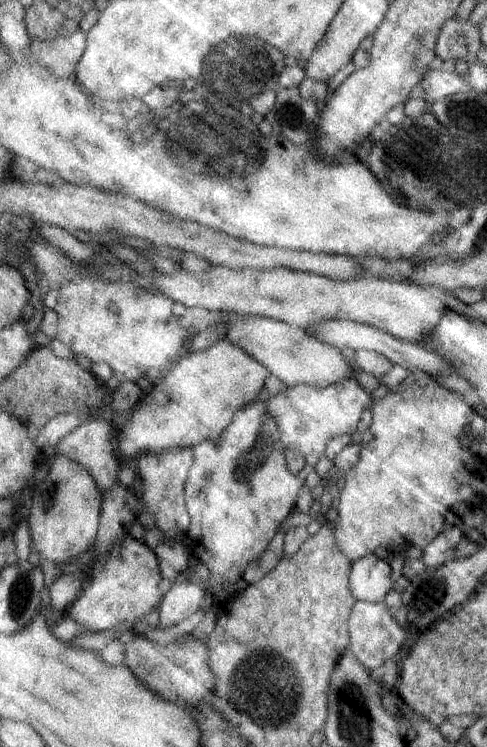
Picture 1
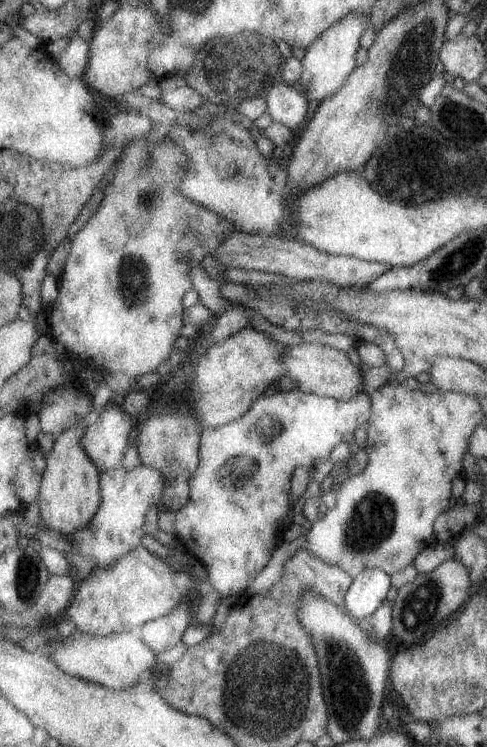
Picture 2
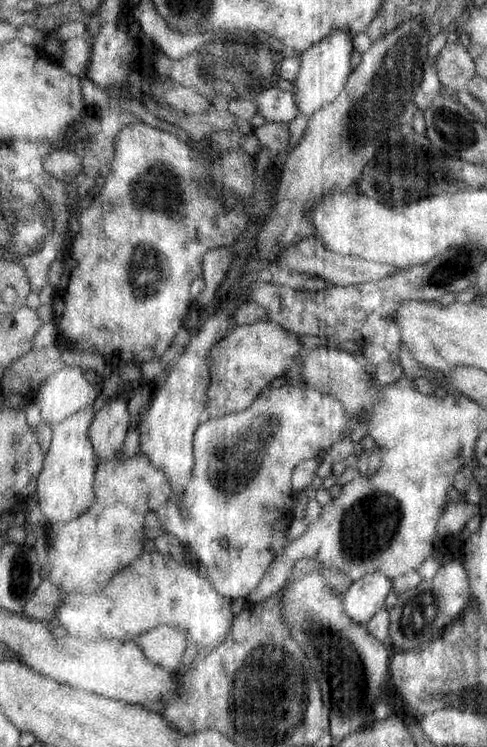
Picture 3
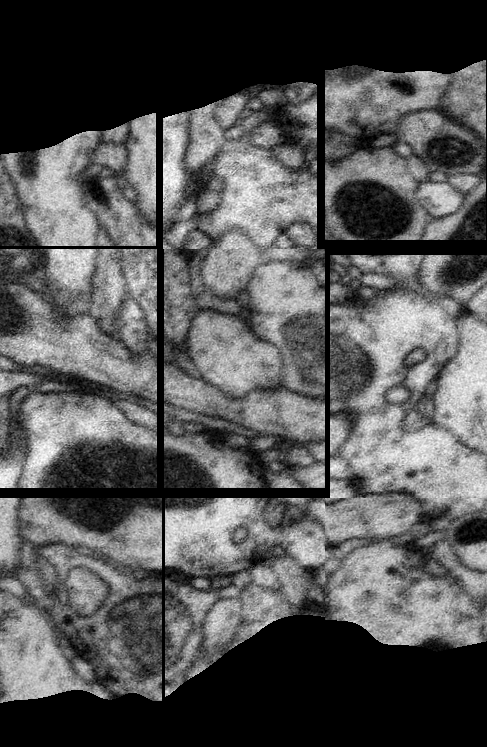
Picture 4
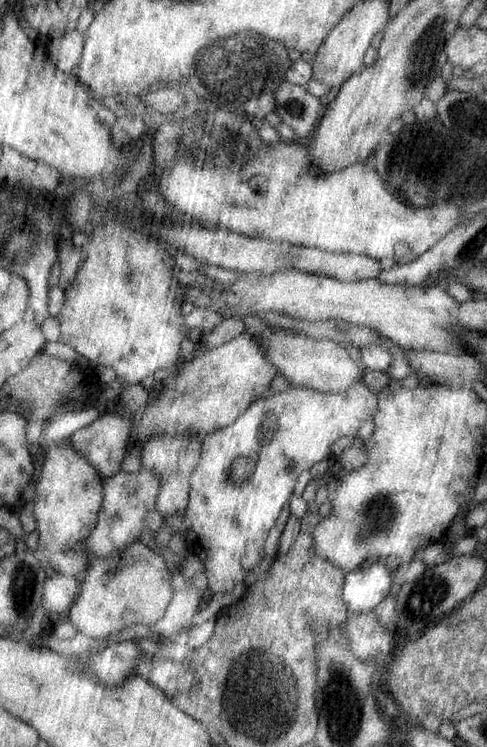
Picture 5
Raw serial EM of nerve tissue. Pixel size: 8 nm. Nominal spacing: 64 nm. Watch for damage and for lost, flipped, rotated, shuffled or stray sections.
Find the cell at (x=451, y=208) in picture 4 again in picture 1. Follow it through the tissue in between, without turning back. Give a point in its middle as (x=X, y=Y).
(x=372, y=577)

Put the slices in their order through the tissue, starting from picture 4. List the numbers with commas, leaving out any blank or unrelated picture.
4, 3, 2, 5, 1

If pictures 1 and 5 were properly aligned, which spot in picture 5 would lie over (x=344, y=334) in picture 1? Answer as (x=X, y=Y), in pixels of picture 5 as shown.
(x=349, y=333)

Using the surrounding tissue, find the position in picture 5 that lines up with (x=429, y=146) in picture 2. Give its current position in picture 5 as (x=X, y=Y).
(x=434, y=146)

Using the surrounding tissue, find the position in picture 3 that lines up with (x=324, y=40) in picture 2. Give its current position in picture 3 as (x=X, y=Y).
(x=322, y=44)

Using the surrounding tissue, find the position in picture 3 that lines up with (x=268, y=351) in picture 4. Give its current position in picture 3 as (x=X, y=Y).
(x=249, y=394)

